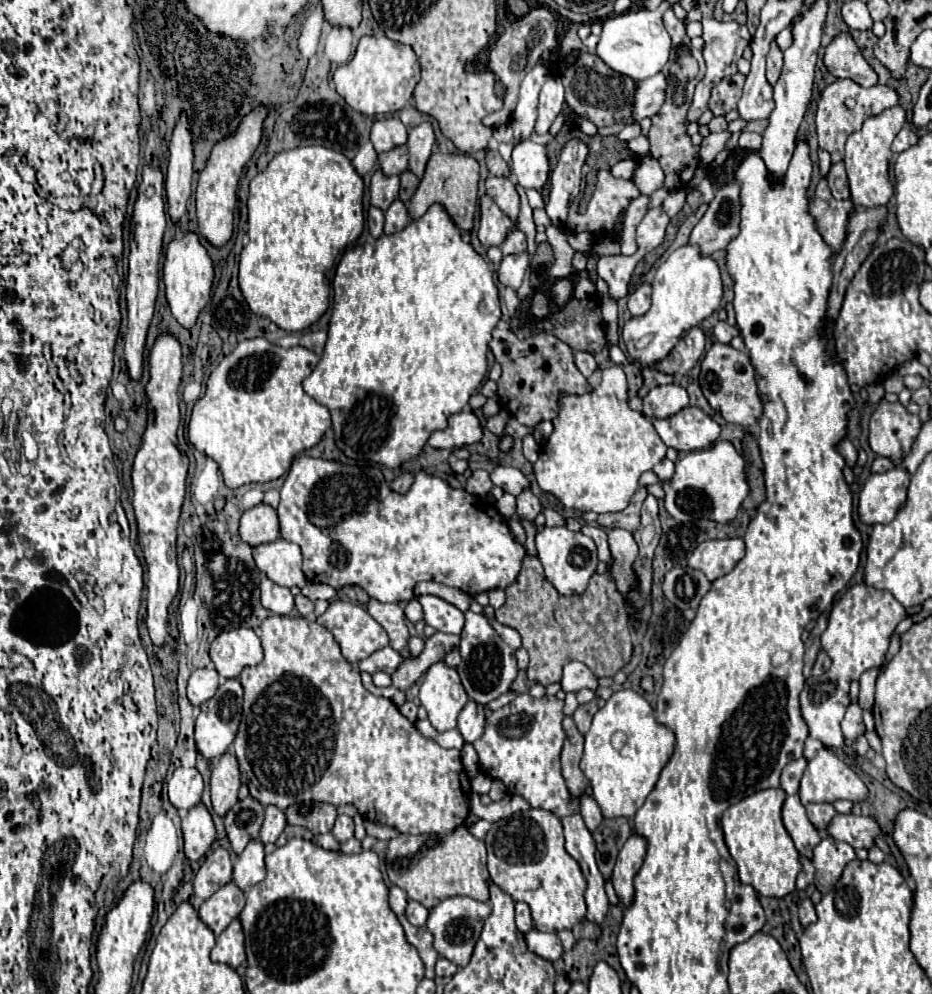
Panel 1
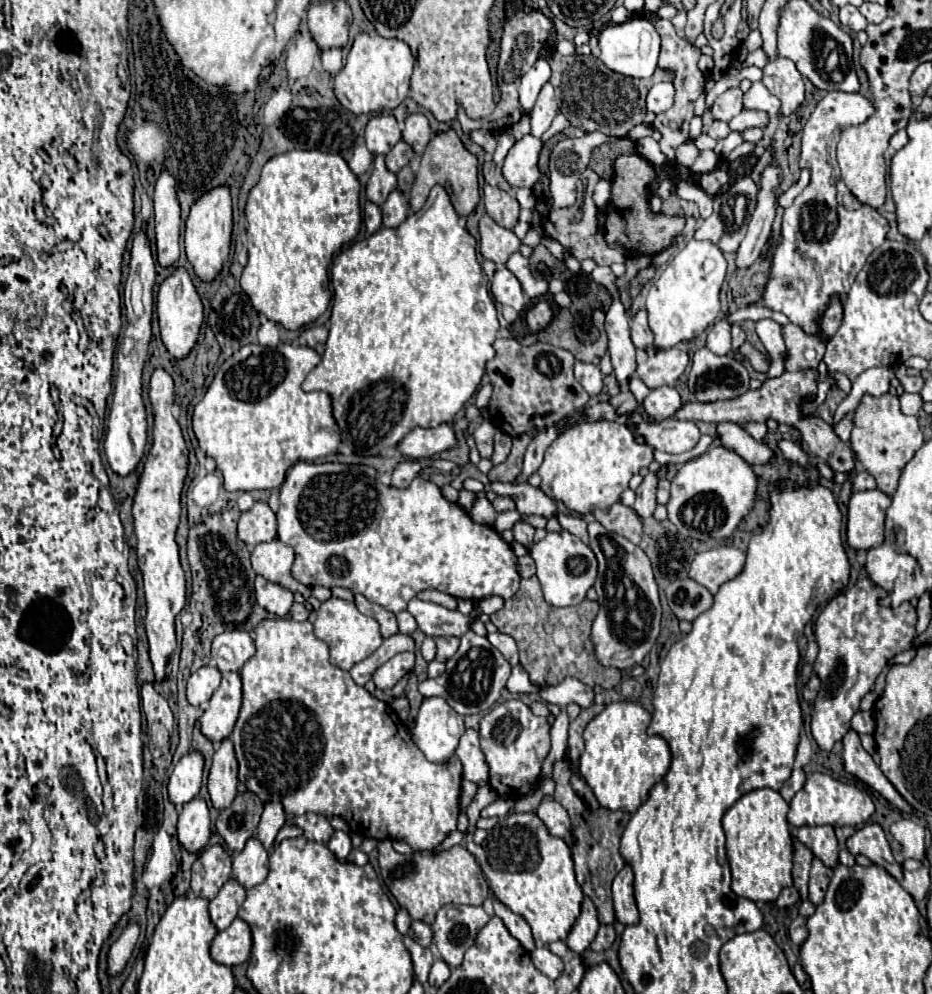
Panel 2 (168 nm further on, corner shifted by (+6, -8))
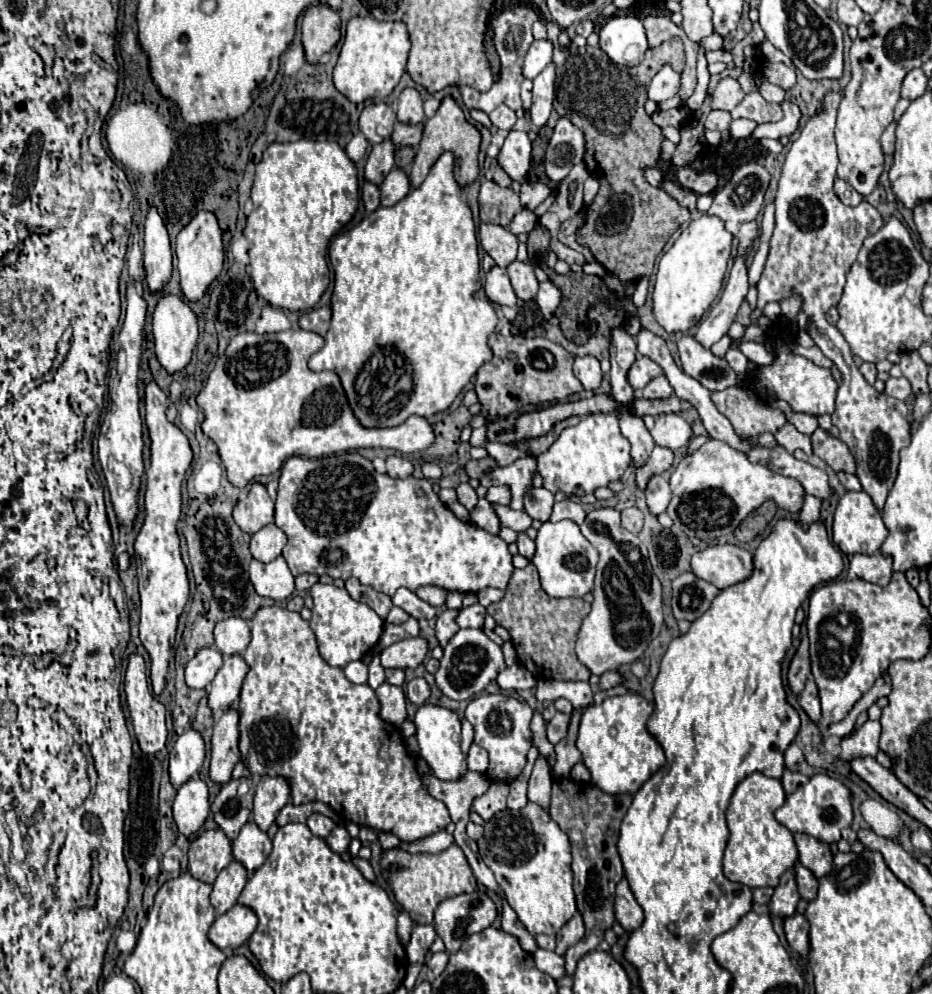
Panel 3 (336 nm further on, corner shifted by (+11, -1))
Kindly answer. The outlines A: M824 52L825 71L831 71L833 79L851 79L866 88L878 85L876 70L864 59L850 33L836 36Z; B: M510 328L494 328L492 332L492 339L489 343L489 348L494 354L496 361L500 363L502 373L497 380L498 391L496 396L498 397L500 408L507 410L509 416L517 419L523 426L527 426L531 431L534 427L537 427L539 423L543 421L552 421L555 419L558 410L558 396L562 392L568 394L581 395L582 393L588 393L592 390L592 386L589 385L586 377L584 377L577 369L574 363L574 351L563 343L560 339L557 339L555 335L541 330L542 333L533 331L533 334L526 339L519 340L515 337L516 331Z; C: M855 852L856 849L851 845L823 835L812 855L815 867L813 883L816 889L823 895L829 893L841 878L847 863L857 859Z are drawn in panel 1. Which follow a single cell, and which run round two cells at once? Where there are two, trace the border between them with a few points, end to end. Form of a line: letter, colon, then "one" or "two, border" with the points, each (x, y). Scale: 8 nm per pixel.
A: one
B: one
C: one

